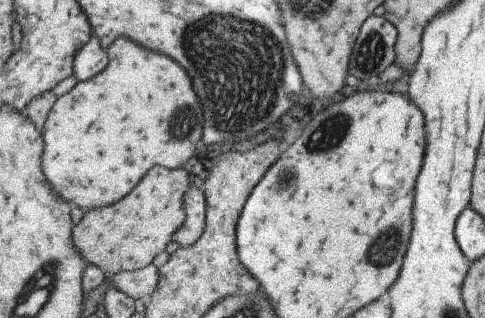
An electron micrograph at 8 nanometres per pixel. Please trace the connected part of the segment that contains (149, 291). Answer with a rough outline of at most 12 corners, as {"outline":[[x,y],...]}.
{"outline":[[159,268],[112,275],[113,285],[134,299],[149,300]]}

